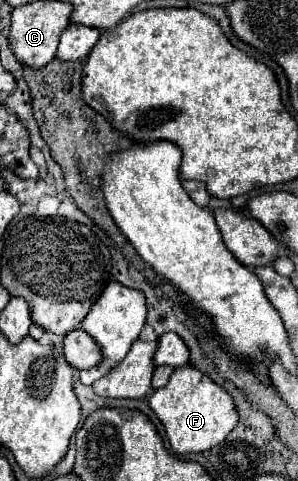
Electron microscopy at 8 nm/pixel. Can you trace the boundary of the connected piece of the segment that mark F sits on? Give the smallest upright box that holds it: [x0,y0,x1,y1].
[148,365,240,455]

